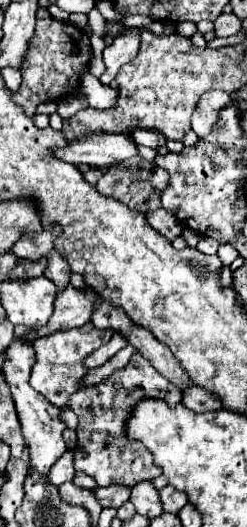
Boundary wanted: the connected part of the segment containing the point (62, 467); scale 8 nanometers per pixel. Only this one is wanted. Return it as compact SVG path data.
M66 450L66 452L64 452L64 456L62 456L54 466L52 466L52 470L50 470L48 478L50 478L50 482L52 482L52 484L60 486L62 482L72 480L72 478L74 478L74 474L76 474L76 470L74 470L74 466L72 466L72 452L70 452L70 450Z

